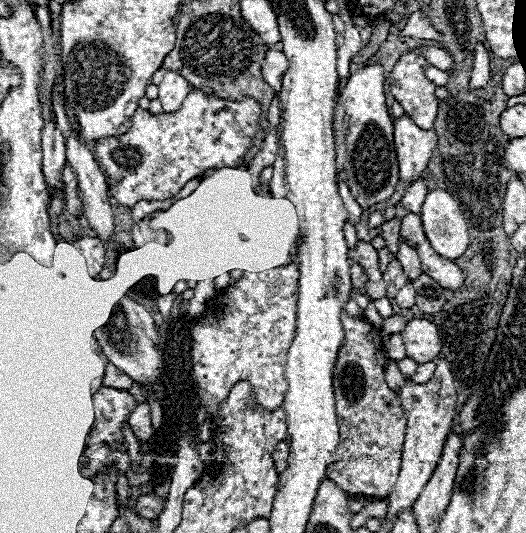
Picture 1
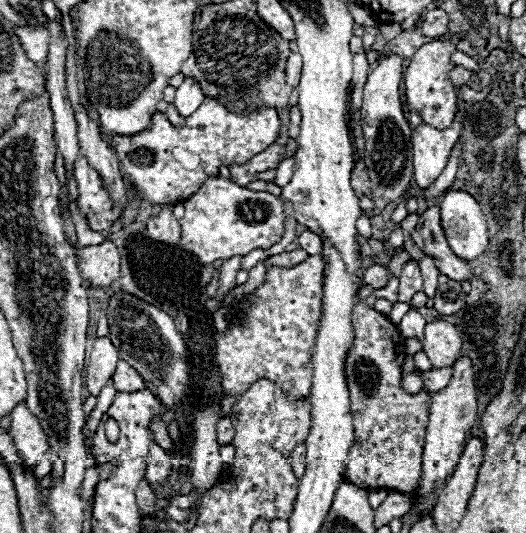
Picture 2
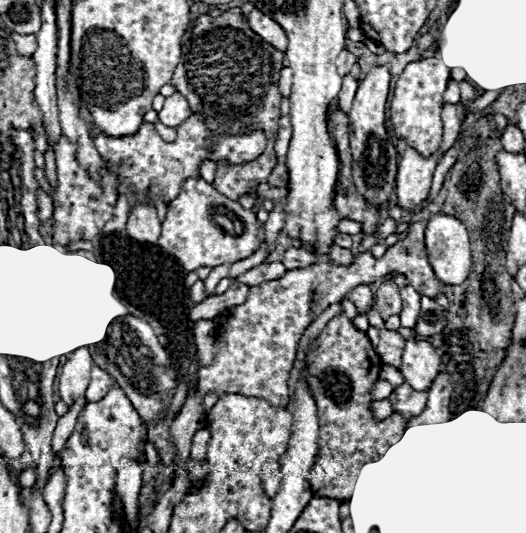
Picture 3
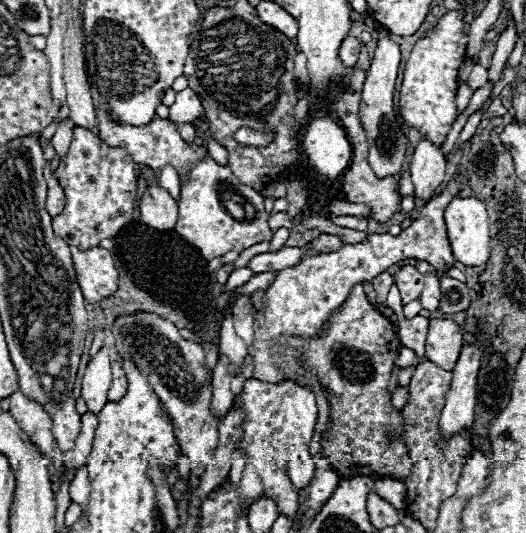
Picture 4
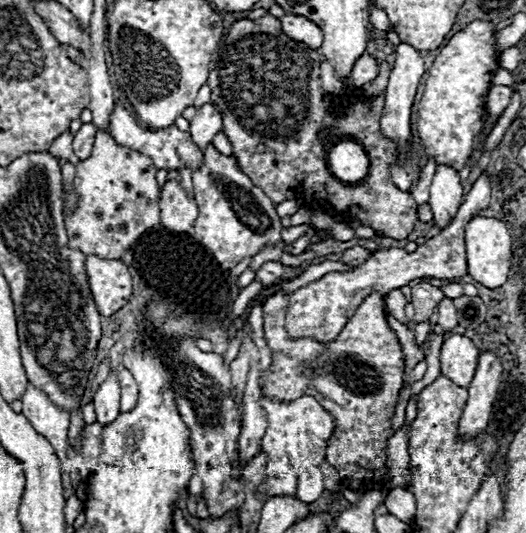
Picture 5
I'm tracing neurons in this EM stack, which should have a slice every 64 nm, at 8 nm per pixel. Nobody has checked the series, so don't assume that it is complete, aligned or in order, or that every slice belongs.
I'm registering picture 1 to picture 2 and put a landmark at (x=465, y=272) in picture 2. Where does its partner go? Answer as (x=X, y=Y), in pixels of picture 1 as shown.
(x=446, y=273)

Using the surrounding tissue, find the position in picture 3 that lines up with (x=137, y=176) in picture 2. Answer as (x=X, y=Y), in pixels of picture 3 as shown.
(x=122, y=182)

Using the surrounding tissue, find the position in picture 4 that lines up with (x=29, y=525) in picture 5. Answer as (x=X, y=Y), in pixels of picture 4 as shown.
(x=19, y=519)

